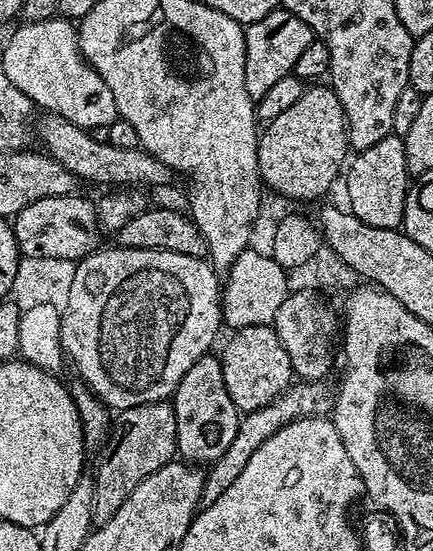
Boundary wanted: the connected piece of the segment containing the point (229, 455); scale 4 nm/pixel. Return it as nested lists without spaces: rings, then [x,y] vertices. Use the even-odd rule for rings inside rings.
[[[296,381],[288,386],[282,394],[278,394],[269,405],[244,413],[239,419],[237,436],[233,436],[233,444],[229,444],[229,448],[225,448],[223,455],[215,462],[210,463],[209,469],[206,471],[199,501],[200,507],[214,504],[221,497],[221,492],[225,492],[225,488],[229,488],[229,484],[233,484],[233,480],[237,480],[237,476],[241,476],[241,468],[245,468],[245,464],[249,464],[249,456],[253,456],[253,452],[257,452],[257,448],[261,448],[261,444],[265,444],[265,440],[269,440],[269,436],[273,436],[273,432],[277,432],[282,426],[298,418],[326,415],[332,409],[333,394],[330,389],[327,391],[323,386],[325,385],[322,381]]]

